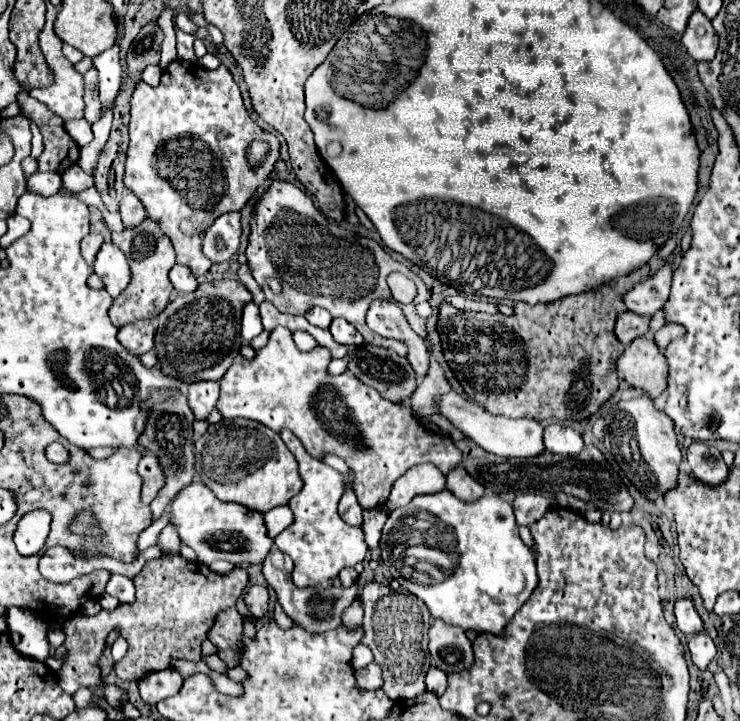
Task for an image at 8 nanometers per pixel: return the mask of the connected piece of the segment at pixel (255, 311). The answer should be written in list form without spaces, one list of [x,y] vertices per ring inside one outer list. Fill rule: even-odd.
[[[255,302],[245,304],[241,318],[241,337],[247,342],[259,336],[263,330],[261,316],[259,316],[259,306]]]

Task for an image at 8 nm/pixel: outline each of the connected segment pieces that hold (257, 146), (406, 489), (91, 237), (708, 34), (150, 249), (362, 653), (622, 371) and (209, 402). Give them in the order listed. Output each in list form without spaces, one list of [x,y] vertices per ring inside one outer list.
[[[253,142],[251,146],[249,146],[249,162],[251,164],[257,164],[257,162],[261,162],[263,158],[265,158],[265,152],[267,152],[267,144],[265,142]]]
[[[421,464],[417,468],[411,468],[405,476],[395,482],[385,510],[393,512],[395,508],[409,504],[411,498],[419,494],[435,494],[441,490],[445,490],[445,476],[437,472],[433,464]]]
[[[87,234],[83,238],[83,242],[81,242],[81,254],[83,254],[83,258],[85,258],[87,264],[95,262],[95,256],[97,256],[101,244],[103,244],[103,236],[101,234]]]
[[[693,12],[687,28],[683,32],[683,44],[687,52],[699,62],[699,60],[713,60],[717,46],[719,46],[719,36],[711,26],[711,20],[703,12]]]
[[[149,216],[139,226],[125,228],[123,232],[113,232],[111,236],[113,236],[113,244],[117,244],[125,252],[131,272],[133,272],[133,280],[131,280],[129,288],[125,288],[125,292],[121,292],[113,300],[113,306],[109,308],[111,322],[117,328],[121,328],[121,326],[131,324],[141,318],[151,320],[151,318],[159,316],[165,310],[169,296],[173,292],[173,286],[167,276],[175,264],[175,250],[173,250],[171,240],[161,232],[159,224]]]
[[[359,643],[353,650],[353,658],[351,661],[355,670],[365,667],[373,661],[371,650],[364,644]]]
[[[641,336],[625,348],[617,360],[617,372],[627,384],[641,388],[651,400],[665,392],[667,360],[649,336]]]
[[[193,382],[187,388],[187,400],[197,420],[211,414],[217,402],[217,382]]]

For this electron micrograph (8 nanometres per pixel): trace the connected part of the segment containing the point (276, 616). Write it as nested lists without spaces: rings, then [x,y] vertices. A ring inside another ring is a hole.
[[[276,602],[272,618],[276,622],[276,624],[282,629],[288,629],[293,624],[291,618],[289,618],[289,616],[285,614],[278,602]]]

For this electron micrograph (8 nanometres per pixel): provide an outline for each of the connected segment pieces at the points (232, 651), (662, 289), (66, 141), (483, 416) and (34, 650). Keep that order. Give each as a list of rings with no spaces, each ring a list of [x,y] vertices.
[[[229,608],[217,616],[217,624],[209,632],[209,640],[217,648],[217,656],[229,666],[235,668],[239,664],[239,646],[243,638],[243,620],[245,616],[237,612],[237,608]]]
[[[665,262],[655,276],[651,276],[645,282],[639,282],[631,292],[625,294],[627,310],[637,314],[653,316],[657,310],[663,308],[671,286],[671,264]]]
[[[21,92],[17,96],[17,102],[21,106],[21,112],[29,120],[33,120],[43,134],[45,150],[37,158],[39,170],[41,172],[47,172],[47,170],[65,172],[65,168],[71,168],[75,164],[75,160],[79,158],[79,150],[75,156],[75,142],[67,134],[63,120],[59,116],[55,116],[53,112],[49,112],[49,108],[45,104],[31,98],[27,92]]]
[[[454,390],[449,394],[441,396],[439,400],[439,408],[441,414],[447,416],[455,428],[459,428],[465,436],[469,436],[475,444],[479,444],[483,450],[495,454],[495,456],[503,456],[503,458],[533,458],[539,456],[545,450],[543,444],[543,426],[537,420],[531,418],[519,418],[519,420],[511,420],[505,416],[495,416],[489,414],[483,406],[473,404],[465,398],[465,395],[459,394]]]
[[[9,608],[7,610],[7,624],[11,632],[21,636],[21,642],[15,646],[19,654],[45,662],[49,658],[49,622],[43,620],[37,612],[27,608]]]

